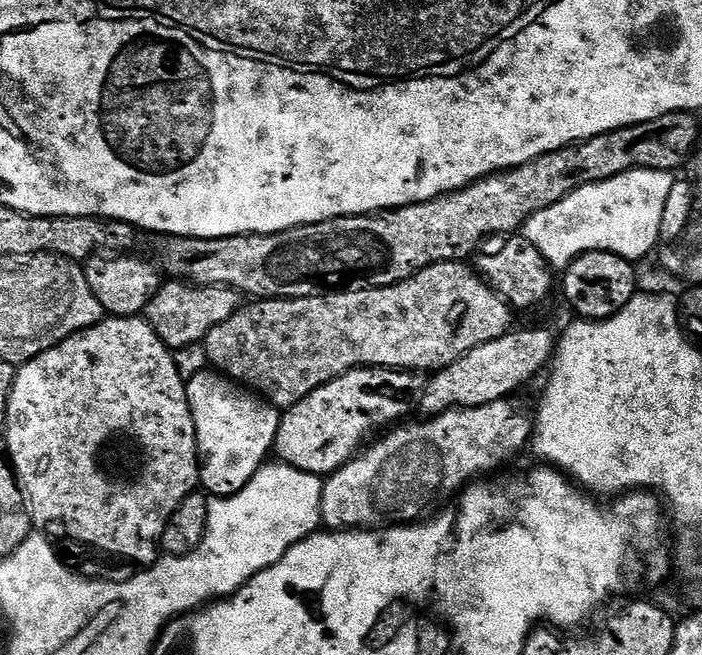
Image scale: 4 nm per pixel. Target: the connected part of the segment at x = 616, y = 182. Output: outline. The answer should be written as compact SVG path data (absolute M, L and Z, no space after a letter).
M631 168L614 178L582 186L562 198L562 202L554 202L554 206L534 214L525 222L522 234L538 250L538 254L542 254L542 258L546 258L553 266L559 265L560 256L575 258L584 252L612 252L615 256L625 258L648 256L652 247L661 243L662 210L666 210L666 197L670 195L673 183L671 172Z

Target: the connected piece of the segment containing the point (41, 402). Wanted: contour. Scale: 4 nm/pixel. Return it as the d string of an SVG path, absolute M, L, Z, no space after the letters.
M113 316L66 338L58 346L38 354L33 360L27 360L16 368L16 377L10 390L8 418L3 425L4 436L8 439L6 456L20 482L28 513L32 515L32 527L37 533L57 541L77 540L88 548L97 548L100 552L109 552L112 556L121 556L124 560L133 560L140 564L136 566L151 566L156 563L166 522L170 522L174 510L182 506L182 502L191 492L197 491L200 483L200 455L194 418L188 405L186 380L183 375L180 377L180 368L172 356L175 355L164 345L162 338L154 334L147 320L140 316Z

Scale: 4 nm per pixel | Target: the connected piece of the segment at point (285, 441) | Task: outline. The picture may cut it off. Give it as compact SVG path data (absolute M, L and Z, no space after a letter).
M355 368L343 372L281 415L275 459L321 478L331 476L361 451L363 440L375 428L387 429L403 421L403 416L417 407L425 383L423 375L395 368Z

